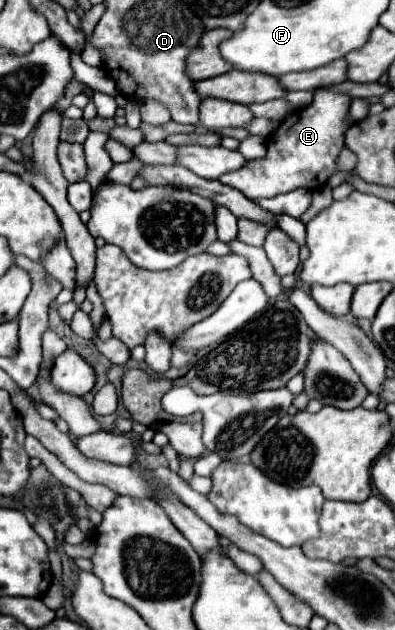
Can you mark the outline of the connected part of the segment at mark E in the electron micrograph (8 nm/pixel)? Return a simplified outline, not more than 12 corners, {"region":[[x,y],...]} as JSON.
{"region":[[315,91],[263,159],[219,177],[249,199],[337,171],[351,97]]}

